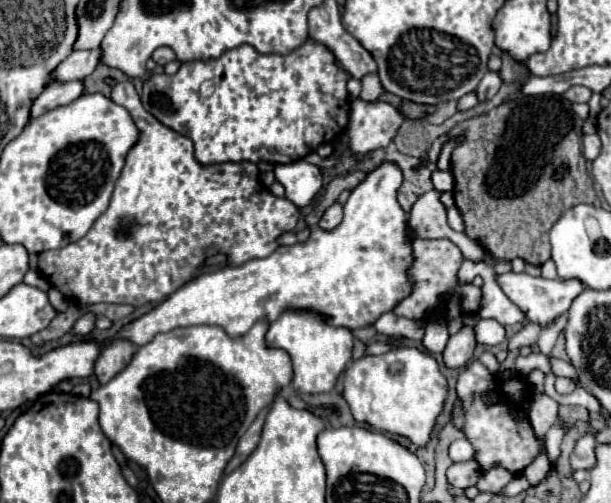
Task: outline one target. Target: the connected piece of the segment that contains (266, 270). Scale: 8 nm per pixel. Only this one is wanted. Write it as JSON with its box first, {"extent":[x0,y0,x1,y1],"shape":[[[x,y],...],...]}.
{"extent":[117,162,411,346],"shape":[[[381,162],[351,190],[343,206],[343,222],[335,232],[315,228],[303,244],[279,246],[267,258],[199,274],[169,294],[159,306],[125,324],[117,338],[143,346],[159,332],[195,324],[221,326],[231,338],[239,338],[255,322],[275,322],[287,310],[311,310],[321,314],[331,326],[371,326],[381,314],[391,312],[399,300],[409,296],[411,290],[405,274],[411,264],[407,214],[397,204],[401,182],[399,166]]]}

